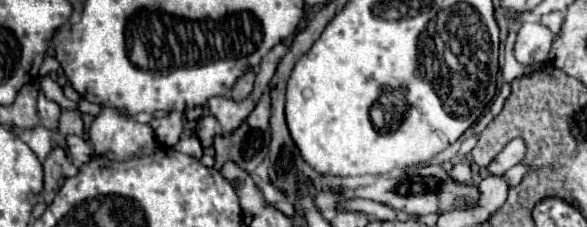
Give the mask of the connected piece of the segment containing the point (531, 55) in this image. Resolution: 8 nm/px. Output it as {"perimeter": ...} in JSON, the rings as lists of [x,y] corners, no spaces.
{"perimeter":[[[523,22],[515,42],[515,58],[521,64],[535,64],[547,60],[555,36],[553,32],[537,22]]]}

